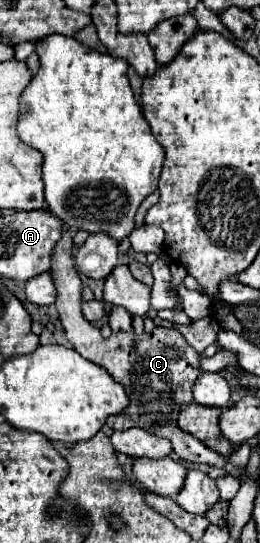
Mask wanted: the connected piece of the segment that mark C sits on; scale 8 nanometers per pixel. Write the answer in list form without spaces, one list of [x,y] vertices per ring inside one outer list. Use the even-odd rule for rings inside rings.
[[[65,227],[65,235],[61,237],[61,243],[57,243],[57,263],[53,265],[53,279],[57,281],[57,311],[59,319],[65,331],[65,337],[71,341],[71,345],[77,349],[79,355],[85,359],[105,367],[115,381],[119,381],[129,397],[129,405],[119,415],[109,415],[107,425],[111,429],[129,429],[129,427],[143,427],[151,431],[153,435],[167,437],[173,443],[175,453],[181,459],[193,461],[193,463],[207,463],[225,467],[227,473],[241,477],[243,471],[229,465],[227,457],[217,455],[209,447],[205,447],[197,437],[185,433],[177,425],[177,411],[179,405],[191,403],[193,395],[193,383],[199,377],[199,353],[185,341],[181,331],[177,327],[155,327],[151,333],[135,335],[129,333],[113,333],[113,339],[103,339],[101,331],[91,325],[85,315],[81,313],[81,277],[79,271],[73,265],[71,259],[71,247],[73,247],[73,233]]]

